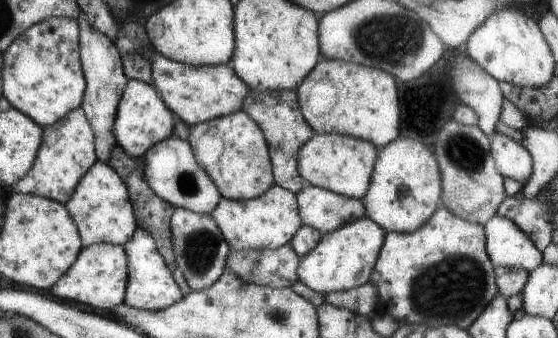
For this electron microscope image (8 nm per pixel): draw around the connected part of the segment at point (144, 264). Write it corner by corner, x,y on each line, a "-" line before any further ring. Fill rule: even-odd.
138,226
132,238
124,244
124,251
127,253
127,264
129,264
129,280
124,298
127,306
153,312
153,310
163,310
183,298
183,292
179,290
173,273
161,256
155,238
147,230

